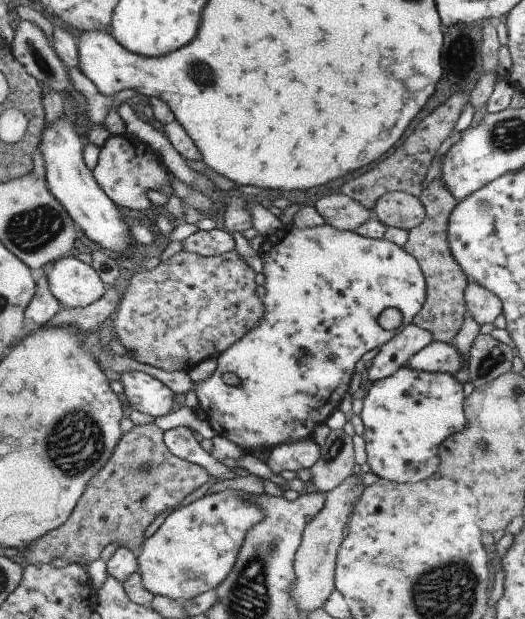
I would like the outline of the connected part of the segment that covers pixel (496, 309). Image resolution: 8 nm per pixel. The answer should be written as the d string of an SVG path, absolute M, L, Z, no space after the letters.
M467 282L463 299L465 310L468 310L468 314L478 325L492 324L494 318L502 310L500 299L496 294L492 294L490 290L486 290L474 282Z

